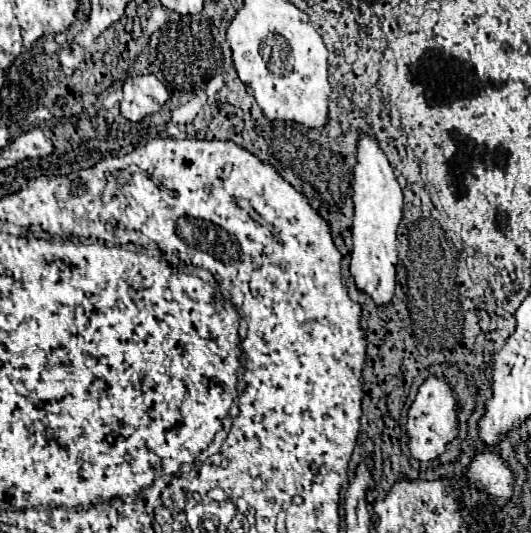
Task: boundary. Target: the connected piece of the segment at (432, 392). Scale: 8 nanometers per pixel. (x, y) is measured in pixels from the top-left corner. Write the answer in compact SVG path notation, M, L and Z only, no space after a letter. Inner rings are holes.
M428 378L410 406L408 412L408 434L410 434L410 452L416 460L428 462L438 458L444 450L446 444L450 444L456 438L456 400L452 396L452 388L446 382L440 382L438 378Z

